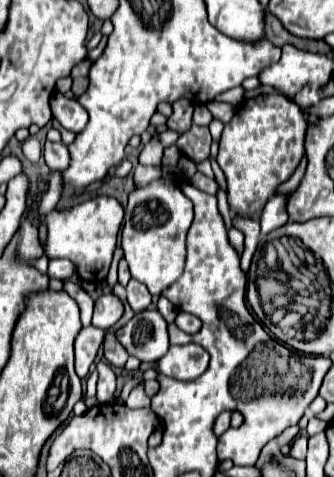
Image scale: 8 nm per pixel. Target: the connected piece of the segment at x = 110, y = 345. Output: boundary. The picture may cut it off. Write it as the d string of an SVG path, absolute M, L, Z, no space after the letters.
M115 325L115 327L109 329L109 339L105 339L105 345L103 345L105 347L105 359L107 359L107 363L111 367L123 367L127 363L127 359L129 359L125 347L115 337L117 329L119 329L119 325Z

